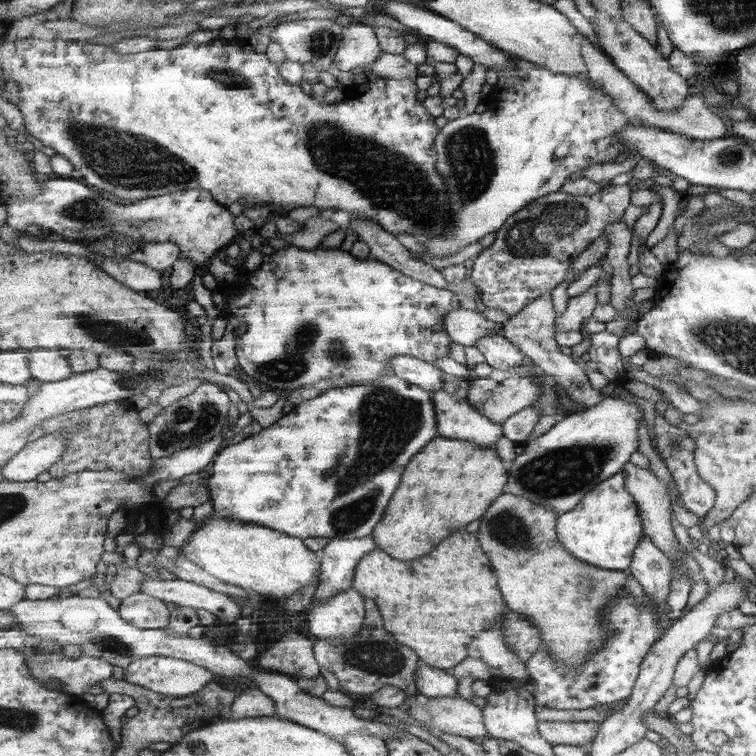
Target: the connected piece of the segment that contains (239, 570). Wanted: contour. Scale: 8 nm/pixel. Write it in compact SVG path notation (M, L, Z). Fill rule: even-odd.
M208 516L191 532L186 542L179 548L179 553L215 578L244 588L257 598L289 598L299 589L311 585L315 577L321 578L322 564L319 552L307 548L304 539L289 536L287 533L267 528L260 523L246 523L239 519Z

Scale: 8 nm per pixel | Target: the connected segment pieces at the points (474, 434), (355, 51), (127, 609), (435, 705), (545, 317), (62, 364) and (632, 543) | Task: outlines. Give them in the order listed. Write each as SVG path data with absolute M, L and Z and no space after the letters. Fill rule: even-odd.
M444 374L443 387L432 393L436 416L438 417L439 435L473 441L481 447L495 447L495 443L501 436L504 436L503 426L483 415L470 401L470 388L472 383L459 376Z
M349 24L343 31L334 64L344 71L355 70L359 66L369 70L383 52L376 29L365 24Z
M143 591L124 598L118 612L125 621L143 630L165 628L169 626L171 618L171 610L167 608L165 601Z
M417 695L407 699L404 711L421 724L439 728L449 734L468 739L489 738L489 730L483 720L483 708L459 696L431 698Z
M545 292L537 300L528 304L523 310L520 310L515 317L504 327L504 336L514 345L530 357L537 366L543 368L546 374L553 376L557 380L557 387L561 393L574 403L583 404L586 408L592 408L604 402L605 396L595 390L589 382L589 376L585 374L585 368L579 366L573 358L564 354L562 348L556 340L557 312L553 308L550 292Z
M34 349L30 352L30 370L33 381L61 382L76 373L67 357L57 350Z
M623 472L603 481L583 498L571 512L559 515L556 527L561 544L579 560L607 568L629 571L633 563L635 547L643 539L644 526L639 506L629 490Z

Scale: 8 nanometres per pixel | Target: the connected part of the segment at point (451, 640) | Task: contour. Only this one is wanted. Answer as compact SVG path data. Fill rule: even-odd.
M455 532L442 540L435 552L413 562L397 560L381 547L377 547L356 566L354 588L366 598L375 600L387 630L399 643L411 647L421 661L448 671L470 655L471 639L481 630L489 629L506 610L506 600L503 600L497 580L499 576L492 567L491 558L483 550L482 544L479 544L477 536L471 532Z

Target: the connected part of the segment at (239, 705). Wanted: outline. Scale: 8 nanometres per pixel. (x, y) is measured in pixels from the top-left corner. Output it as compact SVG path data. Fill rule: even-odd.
M249 688L236 697L233 703L233 719L275 716L275 700L259 688Z

